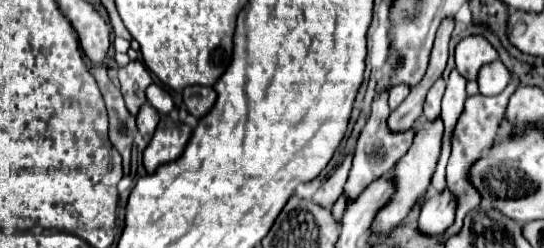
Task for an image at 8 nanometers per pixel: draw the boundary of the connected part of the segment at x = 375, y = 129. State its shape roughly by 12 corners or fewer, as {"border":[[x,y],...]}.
{"border":[[387,93],[377,95],[349,179],[347,205],[389,173],[413,143],[415,125],[387,127]]}

